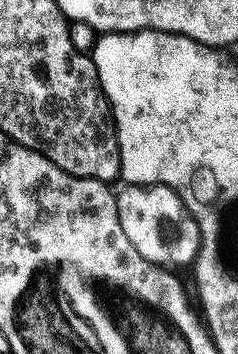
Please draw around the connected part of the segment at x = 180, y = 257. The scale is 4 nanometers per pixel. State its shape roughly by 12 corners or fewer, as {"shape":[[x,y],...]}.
{"shape":[[167,185],[117,190],[120,227],[154,265],[189,266],[198,222]]}

